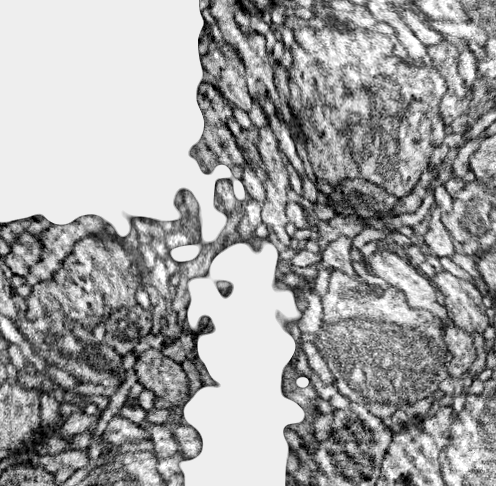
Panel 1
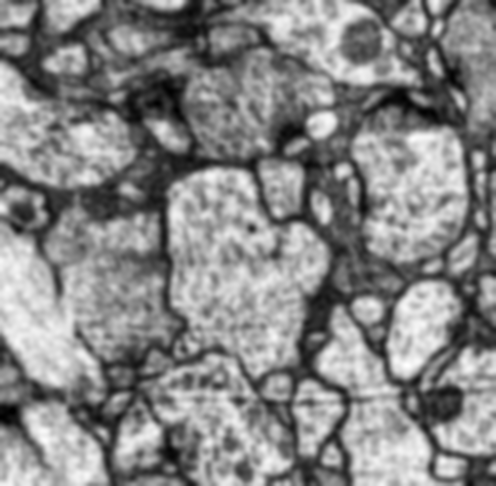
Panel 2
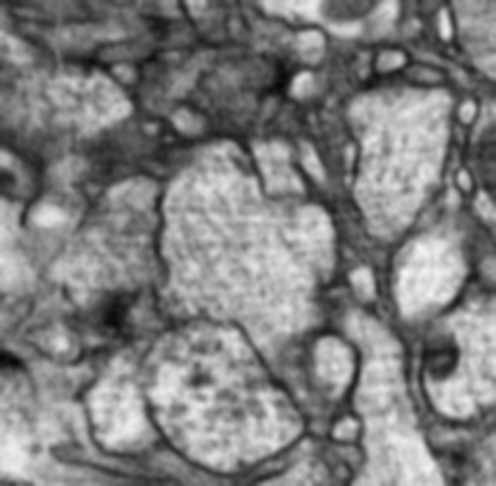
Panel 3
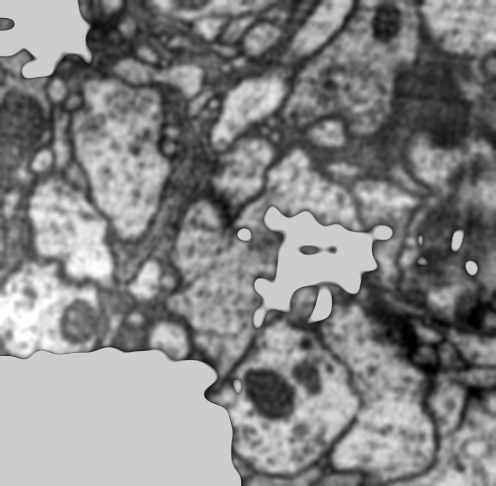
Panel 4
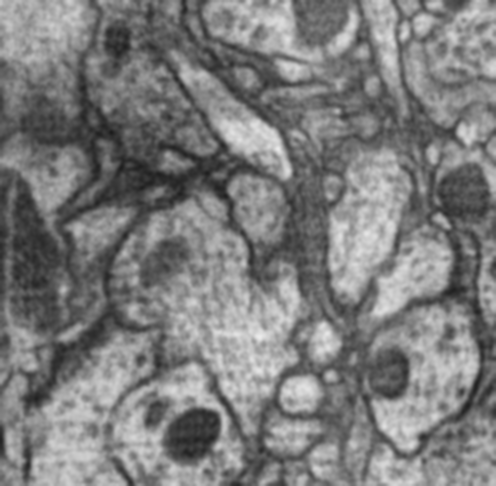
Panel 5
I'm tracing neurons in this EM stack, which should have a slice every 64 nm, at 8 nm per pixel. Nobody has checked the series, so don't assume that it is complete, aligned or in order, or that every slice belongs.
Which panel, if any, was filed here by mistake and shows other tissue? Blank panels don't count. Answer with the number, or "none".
1

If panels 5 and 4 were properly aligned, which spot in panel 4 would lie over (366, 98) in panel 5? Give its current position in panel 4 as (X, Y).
(133, 46)

